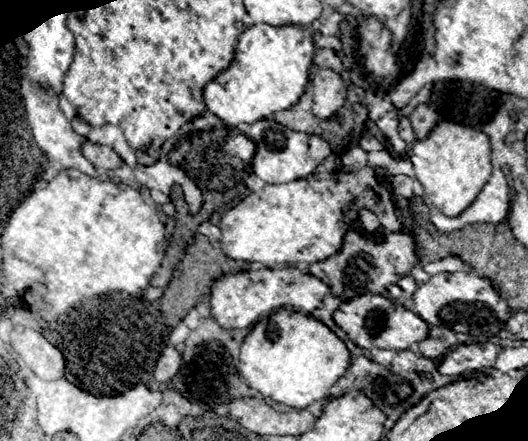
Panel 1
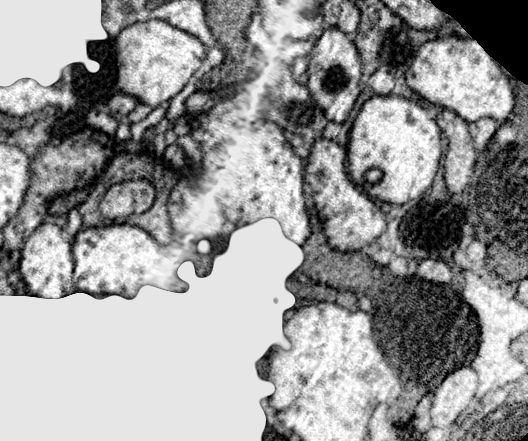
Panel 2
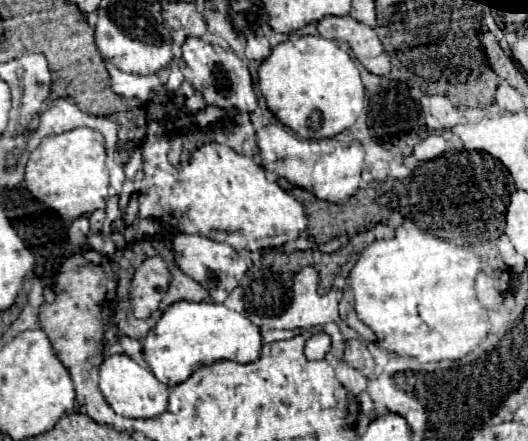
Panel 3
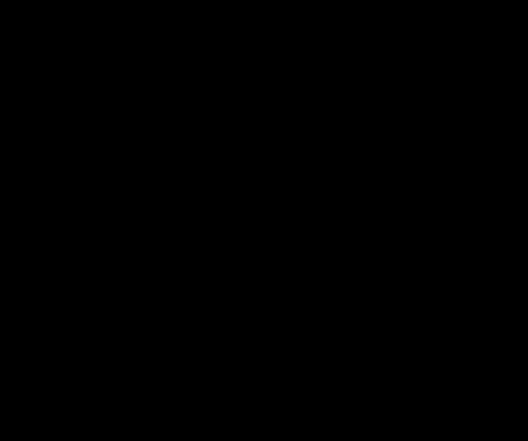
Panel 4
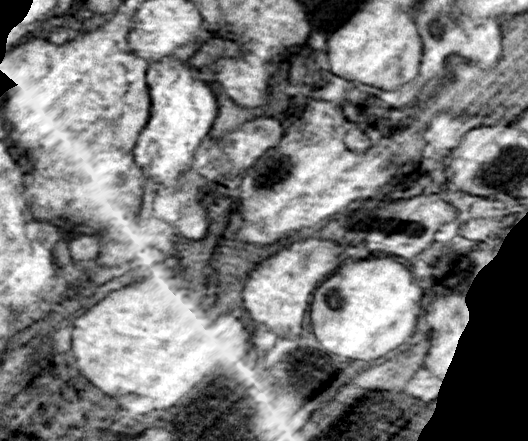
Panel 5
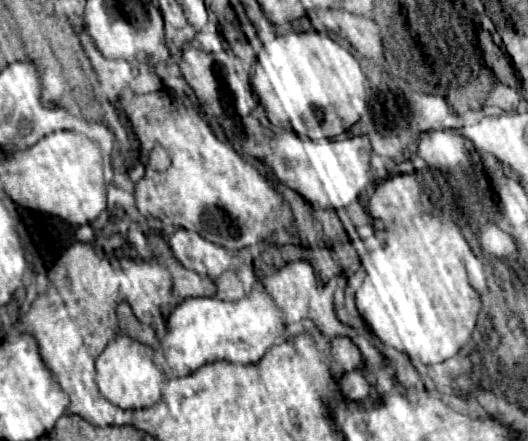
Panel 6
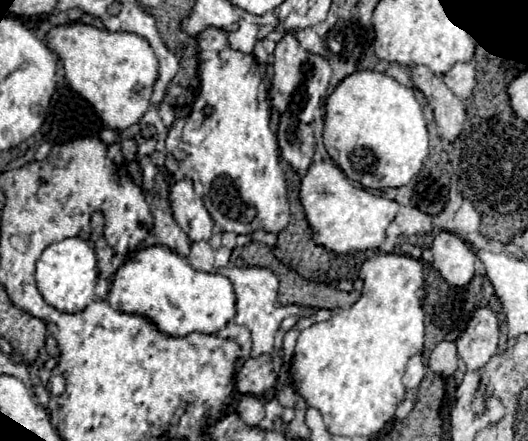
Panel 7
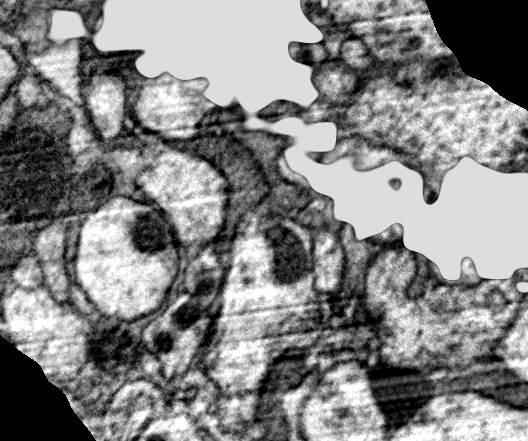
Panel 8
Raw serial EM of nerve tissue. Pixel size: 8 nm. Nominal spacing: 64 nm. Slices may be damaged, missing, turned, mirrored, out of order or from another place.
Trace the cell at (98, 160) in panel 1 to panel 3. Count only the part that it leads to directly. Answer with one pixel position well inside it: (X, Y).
(357, 355)

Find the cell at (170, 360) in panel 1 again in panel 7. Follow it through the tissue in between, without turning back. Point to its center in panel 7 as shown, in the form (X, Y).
(453, 257)

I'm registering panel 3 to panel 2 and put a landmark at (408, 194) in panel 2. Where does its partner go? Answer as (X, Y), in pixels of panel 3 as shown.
(354, 110)

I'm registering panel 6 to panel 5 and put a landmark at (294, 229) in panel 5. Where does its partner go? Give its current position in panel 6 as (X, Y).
(265, 182)

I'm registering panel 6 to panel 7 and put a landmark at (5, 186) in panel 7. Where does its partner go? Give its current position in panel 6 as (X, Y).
(27, 331)

